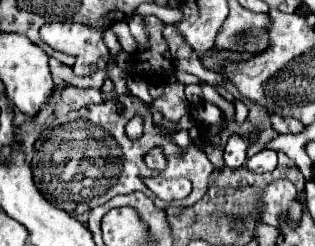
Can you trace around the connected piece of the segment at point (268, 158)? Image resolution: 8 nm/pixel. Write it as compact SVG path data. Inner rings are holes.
M272 149L260 151L246 161L246 167L252 173L270 173L270 171L276 169L276 165L278 165L278 153L272 151Z

